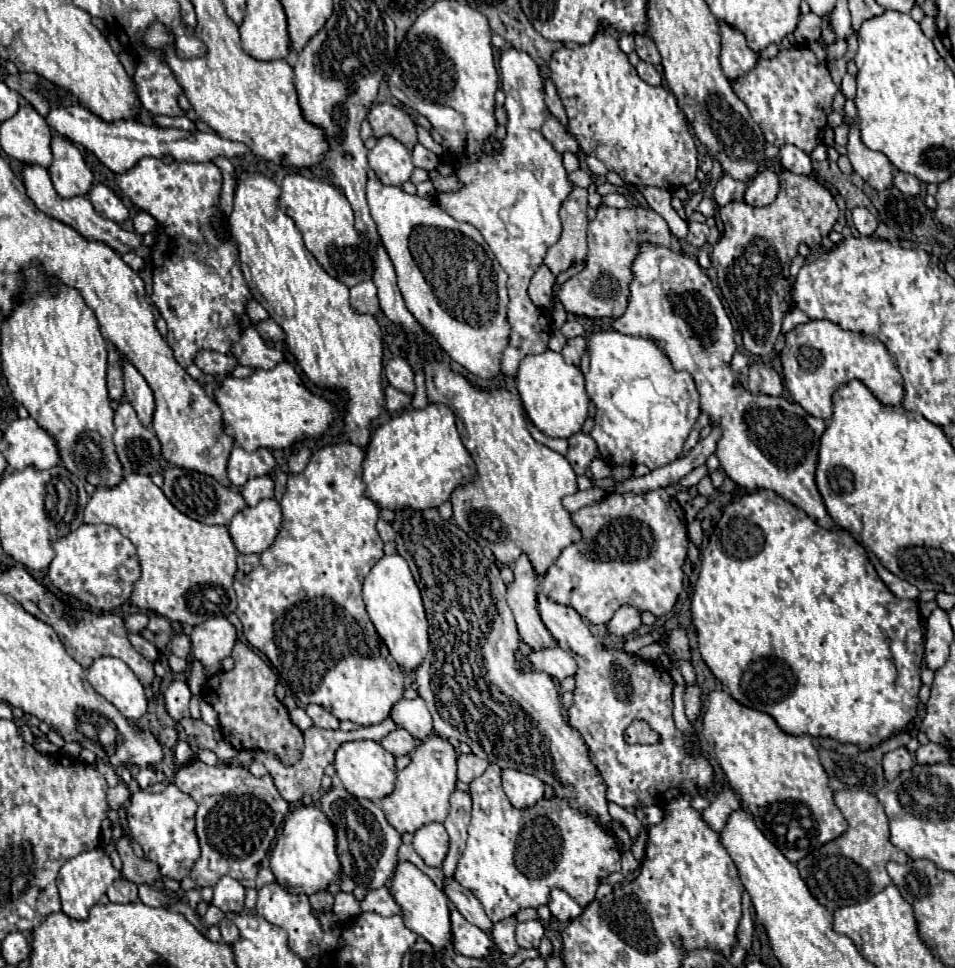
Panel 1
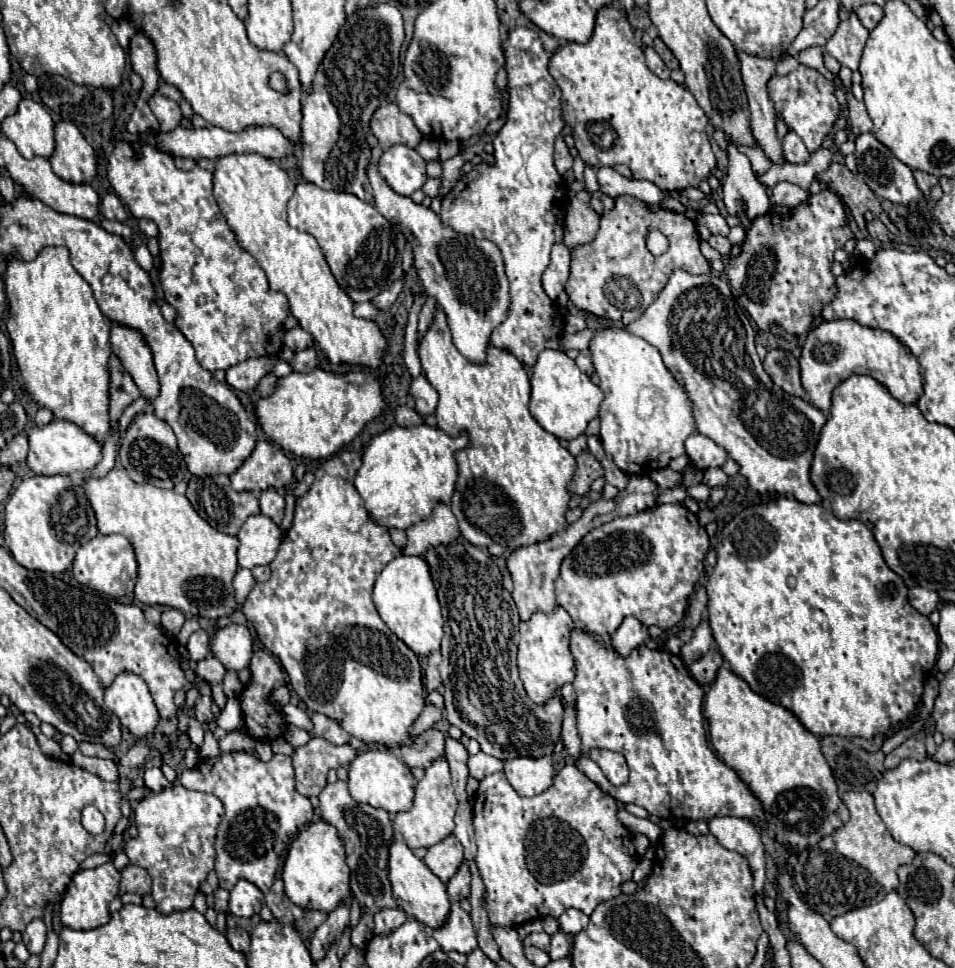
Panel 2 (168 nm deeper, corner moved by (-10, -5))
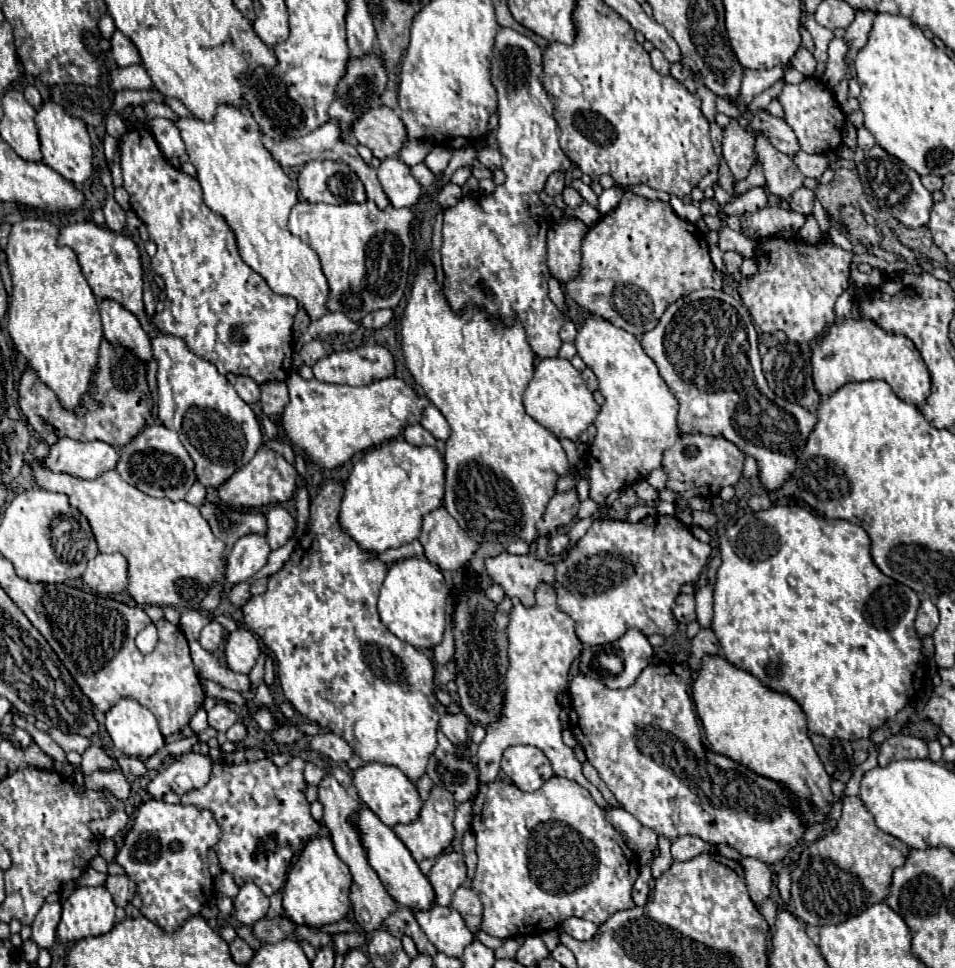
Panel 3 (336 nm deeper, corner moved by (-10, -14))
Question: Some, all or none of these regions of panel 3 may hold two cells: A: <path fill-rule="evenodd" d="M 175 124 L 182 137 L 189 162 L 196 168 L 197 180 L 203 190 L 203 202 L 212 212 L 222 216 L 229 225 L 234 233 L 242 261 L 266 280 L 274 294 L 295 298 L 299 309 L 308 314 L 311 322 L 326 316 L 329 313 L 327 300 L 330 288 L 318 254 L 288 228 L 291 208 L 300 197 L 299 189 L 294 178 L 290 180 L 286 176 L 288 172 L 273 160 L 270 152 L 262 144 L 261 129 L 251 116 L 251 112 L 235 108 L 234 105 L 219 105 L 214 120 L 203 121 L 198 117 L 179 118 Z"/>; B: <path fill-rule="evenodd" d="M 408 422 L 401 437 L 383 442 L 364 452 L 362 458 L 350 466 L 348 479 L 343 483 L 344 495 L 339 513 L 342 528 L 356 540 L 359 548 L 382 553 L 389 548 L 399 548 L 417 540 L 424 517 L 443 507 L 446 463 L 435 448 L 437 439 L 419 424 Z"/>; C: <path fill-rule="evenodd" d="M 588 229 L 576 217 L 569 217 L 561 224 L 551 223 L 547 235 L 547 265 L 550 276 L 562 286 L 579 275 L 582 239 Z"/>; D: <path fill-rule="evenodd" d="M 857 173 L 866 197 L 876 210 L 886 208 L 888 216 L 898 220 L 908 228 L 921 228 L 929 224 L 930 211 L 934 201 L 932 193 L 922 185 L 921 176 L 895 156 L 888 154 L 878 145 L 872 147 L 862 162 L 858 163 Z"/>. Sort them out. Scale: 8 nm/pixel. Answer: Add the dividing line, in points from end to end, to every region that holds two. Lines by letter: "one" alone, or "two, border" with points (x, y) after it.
A: one
B: two, border (401, 437), (415, 445), (434, 446)
C: one
D: one

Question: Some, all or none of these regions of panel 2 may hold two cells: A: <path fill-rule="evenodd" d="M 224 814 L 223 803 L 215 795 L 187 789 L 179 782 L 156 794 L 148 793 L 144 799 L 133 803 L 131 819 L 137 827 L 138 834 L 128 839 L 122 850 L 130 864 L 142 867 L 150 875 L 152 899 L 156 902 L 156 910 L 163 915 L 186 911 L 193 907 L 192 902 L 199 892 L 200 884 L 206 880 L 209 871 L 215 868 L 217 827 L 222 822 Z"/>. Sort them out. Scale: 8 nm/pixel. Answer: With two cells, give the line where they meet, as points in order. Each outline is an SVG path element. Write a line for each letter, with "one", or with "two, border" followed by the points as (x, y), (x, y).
A: one

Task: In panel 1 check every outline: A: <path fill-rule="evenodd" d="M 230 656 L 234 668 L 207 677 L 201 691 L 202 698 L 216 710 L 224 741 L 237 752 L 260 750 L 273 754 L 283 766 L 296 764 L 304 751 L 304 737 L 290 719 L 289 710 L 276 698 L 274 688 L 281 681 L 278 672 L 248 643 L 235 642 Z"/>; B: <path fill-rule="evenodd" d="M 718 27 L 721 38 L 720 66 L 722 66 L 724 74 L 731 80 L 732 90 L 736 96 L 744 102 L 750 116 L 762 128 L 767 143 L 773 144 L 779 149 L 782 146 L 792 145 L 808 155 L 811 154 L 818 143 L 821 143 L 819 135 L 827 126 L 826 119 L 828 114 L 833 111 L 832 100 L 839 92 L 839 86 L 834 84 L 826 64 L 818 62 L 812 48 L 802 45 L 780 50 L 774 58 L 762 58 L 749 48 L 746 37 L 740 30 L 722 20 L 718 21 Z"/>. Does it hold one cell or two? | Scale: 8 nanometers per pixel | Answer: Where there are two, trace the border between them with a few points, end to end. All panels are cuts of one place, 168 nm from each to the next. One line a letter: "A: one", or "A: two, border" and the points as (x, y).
A: one
B: two, border (759, 56), (750, 69), (731, 81)

